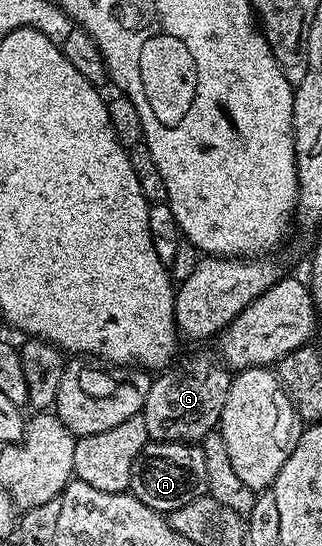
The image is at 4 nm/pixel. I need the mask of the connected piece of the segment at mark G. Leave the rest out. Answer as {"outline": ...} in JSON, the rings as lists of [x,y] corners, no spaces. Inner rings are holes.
{"outline":[[[214,351],[201,352],[179,364],[154,378],[151,390],[147,390],[143,415],[150,441],[200,442],[220,425],[227,390],[230,389],[232,380],[226,365]]]}

